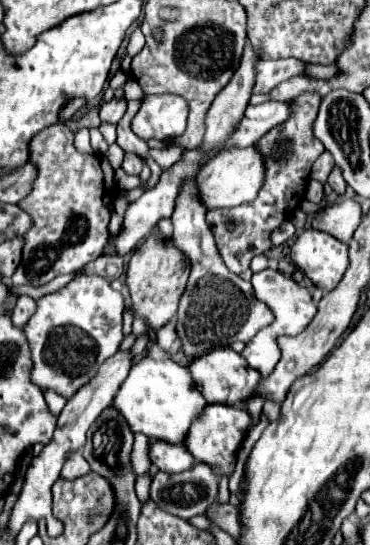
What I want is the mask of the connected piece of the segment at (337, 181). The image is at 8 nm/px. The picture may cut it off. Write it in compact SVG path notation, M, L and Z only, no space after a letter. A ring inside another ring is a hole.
M335 166L335 168L331 170L327 182L331 184L331 188L333 188L335 192L339 192L339 194L345 192L345 186L347 186L347 184L345 184L345 180L343 180L343 176L341 176L341 168L339 168L339 166Z

